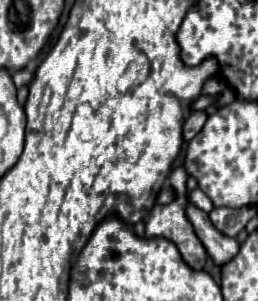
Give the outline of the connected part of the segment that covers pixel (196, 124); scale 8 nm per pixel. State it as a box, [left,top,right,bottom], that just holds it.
[184,110,208,142]

